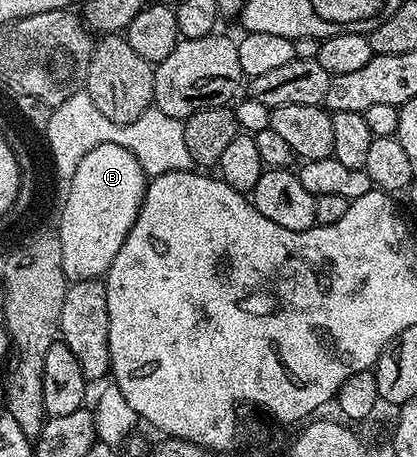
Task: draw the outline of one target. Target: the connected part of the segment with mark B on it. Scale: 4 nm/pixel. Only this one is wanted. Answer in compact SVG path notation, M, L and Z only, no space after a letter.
M101 143L92 149L76 165L76 173L68 180L70 187L66 191L66 204L62 207L62 216L58 219L56 230L60 237L60 265L64 269L70 283L88 281L89 279L102 279L106 271L116 261L116 253L120 253L120 245L128 237L132 225L142 208L146 196L148 176L142 170L140 161L128 149L115 143Z

